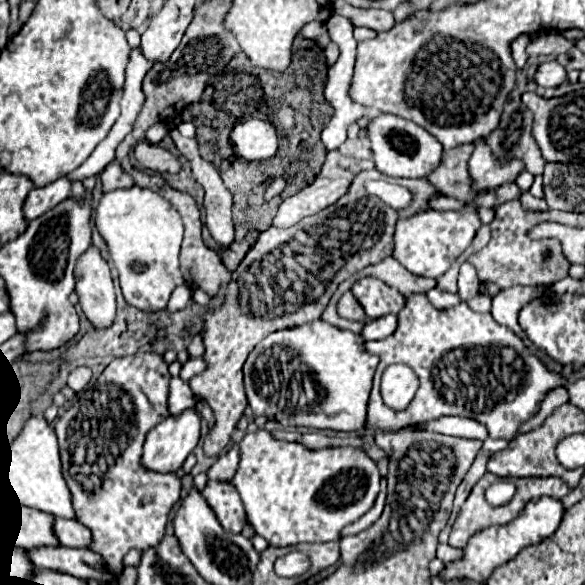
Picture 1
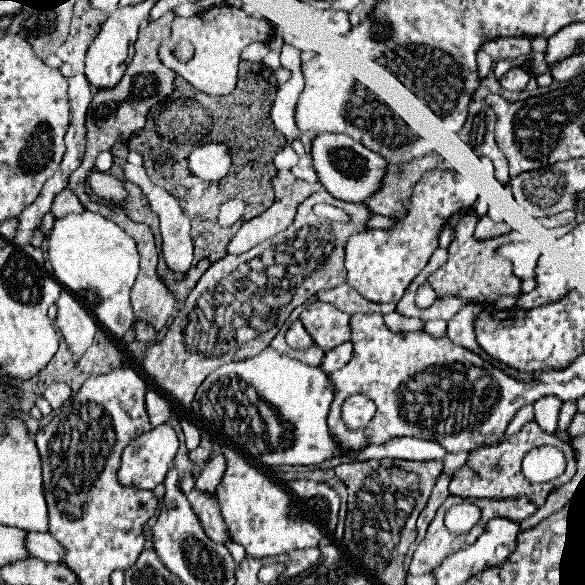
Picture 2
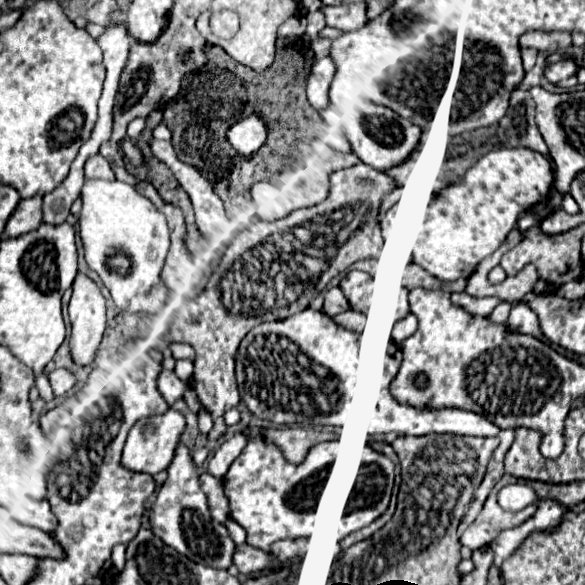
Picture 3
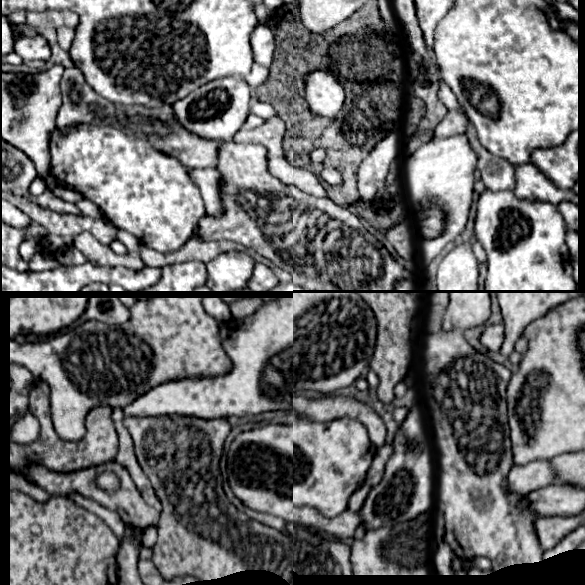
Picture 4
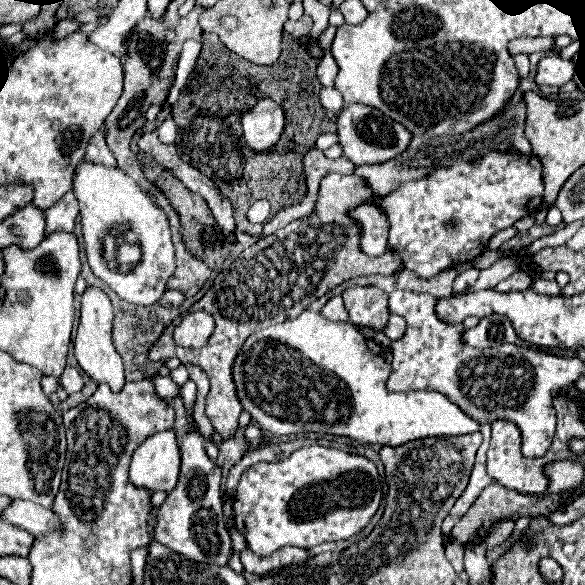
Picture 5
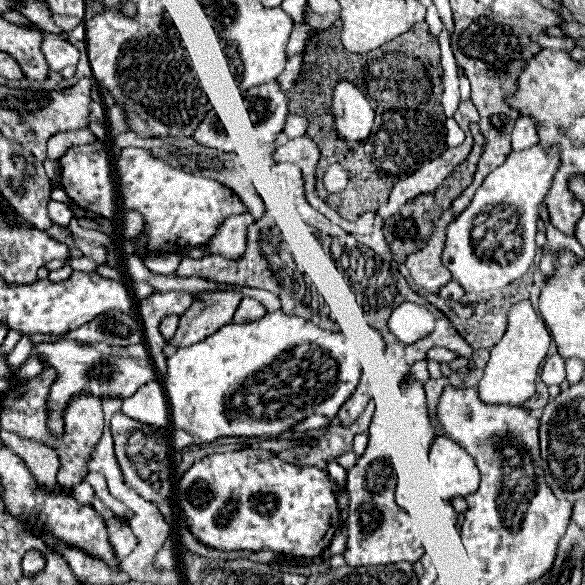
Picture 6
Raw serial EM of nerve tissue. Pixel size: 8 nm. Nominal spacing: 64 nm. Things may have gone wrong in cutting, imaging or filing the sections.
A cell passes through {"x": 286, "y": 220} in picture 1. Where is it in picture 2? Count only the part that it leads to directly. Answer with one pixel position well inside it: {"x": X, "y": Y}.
{"x": 289, "y": 195}

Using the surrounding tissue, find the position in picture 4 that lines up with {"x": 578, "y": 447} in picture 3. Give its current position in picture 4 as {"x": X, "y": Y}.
{"x": 42, "y": 431}

